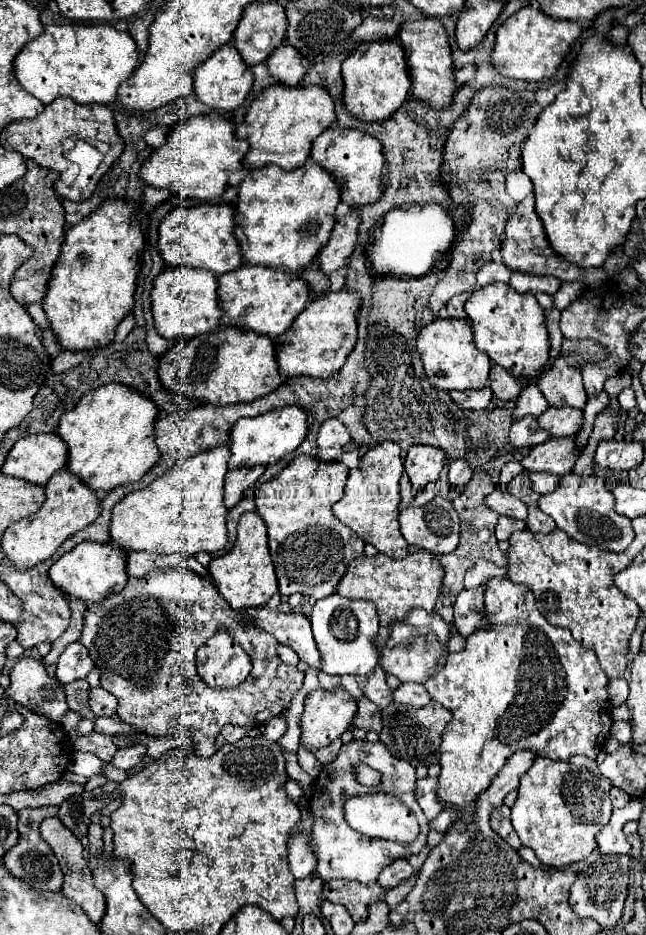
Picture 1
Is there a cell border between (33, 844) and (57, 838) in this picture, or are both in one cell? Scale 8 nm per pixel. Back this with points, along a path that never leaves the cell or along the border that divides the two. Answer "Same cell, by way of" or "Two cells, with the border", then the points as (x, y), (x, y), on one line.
Two cells, with the border (57, 816), (46, 818), (39, 825), (39, 831), (40, 836), (53, 849), (53, 853), (59, 862), (59, 867), (63, 871), (64, 879), (61, 892)

